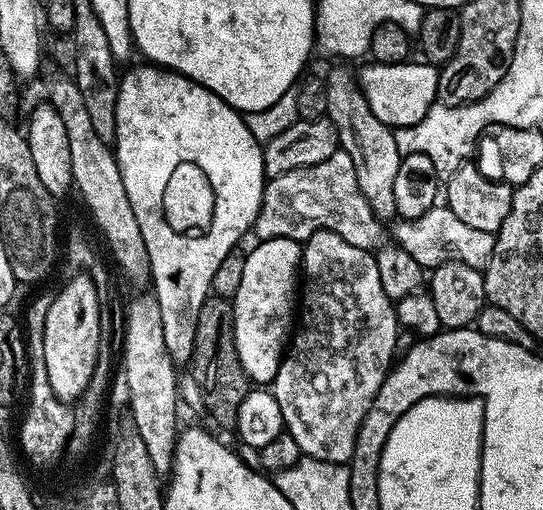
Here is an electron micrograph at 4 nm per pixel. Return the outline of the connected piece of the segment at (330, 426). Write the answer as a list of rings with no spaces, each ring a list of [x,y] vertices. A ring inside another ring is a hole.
[[[322,231],[322,232],[315,232],[315,234],[309,238],[309,240],[303,245],[302,248],[302,299],[299,301],[298,304],[298,322],[330,322],[330,320],[314,320],[316,316],[350,316],[350,318],[372,318],[372,330],[370,330],[370,326],[364,326],[364,328],[368,328],[364,334],[370,334],[372,332],[372,346],[354,346],[354,348],[350,348],[350,352],[346,352],[346,356],[342,356],[340,352],[336,352],[336,348],[300,348],[297,346],[295,343],[291,345],[287,349],[286,352],[286,359],[281,363],[280,369],[278,370],[278,374],[273,378],[271,385],[270,385],[270,390],[274,394],[274,398],[278,402],[278,406],[282,406],[282,416],[284,418],[284,427],[286,429],[287,435],[292,435],[292,440],[294,443],[297,444],[298,447],[301,448],[303,455],[307,457],[307,459],[310,460],[321,460],[322,462],[334,462],[335,464],[348,464],[349,461],[352,459],[352,455],[354,454],[354,448],[356,446],[356,439],[358,438],[358,432],[360,430],[360,427],[362,426],[362,422],[366,418],[366,414],[369,412],[369,410],[372,409],[372,403],[374,402],[374,398],[378,394],[378,390],[382,386],[382,382],[384,379],[388,376],[389,371],[394,363],[394,355],[392,356],[392,351],[395,350],[396,348],[396,332],[398,333],[398,325],[396,323],[396,309],[394,307],[394,300],[393,297],[388,297],[388,292],[386,289],[384,289],[384,280],[382,277],[382,269],[376,265],[376,258],[375,255],[369,249],[367,248],[359,248],[358,246],[350,246],[350,242],[346,242],[342,237],[339,236],[336,232],[330,232],[330,231]]]

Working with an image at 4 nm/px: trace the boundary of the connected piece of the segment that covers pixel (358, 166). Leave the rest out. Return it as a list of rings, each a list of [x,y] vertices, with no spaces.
[[[336,68],[326,76],[328,85],[328,115],[332,125],[338,130],[340,148],[350,154],[350,162],[354,162],[354,174],[358,174],[358,190],[370,202],[370,210],[382,222],[395,221],[396,203],[394,202],[394,178],[400,165],[400,151],[396,141],[396,133],[387,124],[378,122],[370,110],[360,88],[360,81],[355,71],[348,68]]]

